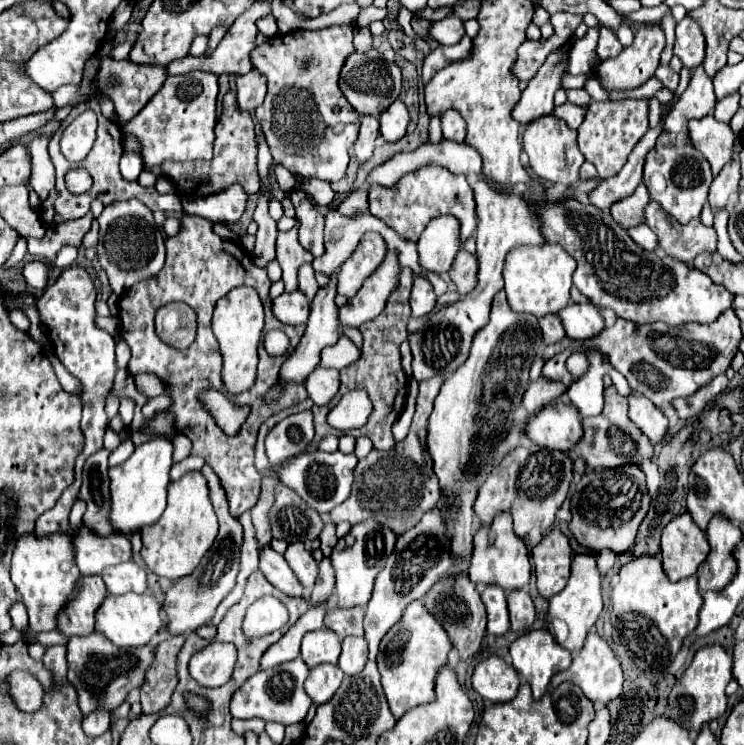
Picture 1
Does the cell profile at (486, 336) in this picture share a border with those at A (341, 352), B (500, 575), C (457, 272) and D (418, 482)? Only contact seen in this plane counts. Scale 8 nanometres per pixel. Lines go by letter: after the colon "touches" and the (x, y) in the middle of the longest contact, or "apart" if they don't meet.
A: apart
B: touches (472, 550)
C: apart
D: touches (427, 449)

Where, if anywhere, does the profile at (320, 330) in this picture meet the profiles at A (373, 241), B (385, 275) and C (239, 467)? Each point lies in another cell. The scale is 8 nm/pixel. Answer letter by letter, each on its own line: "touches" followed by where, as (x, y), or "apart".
A: touches (336, 283)
B: touches (338, 319)
C: touches (280, 367)

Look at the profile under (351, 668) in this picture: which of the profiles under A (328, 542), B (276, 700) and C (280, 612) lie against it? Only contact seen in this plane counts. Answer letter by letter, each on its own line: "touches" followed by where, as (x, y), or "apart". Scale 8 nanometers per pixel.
A: apart
B: apart
C: apart

